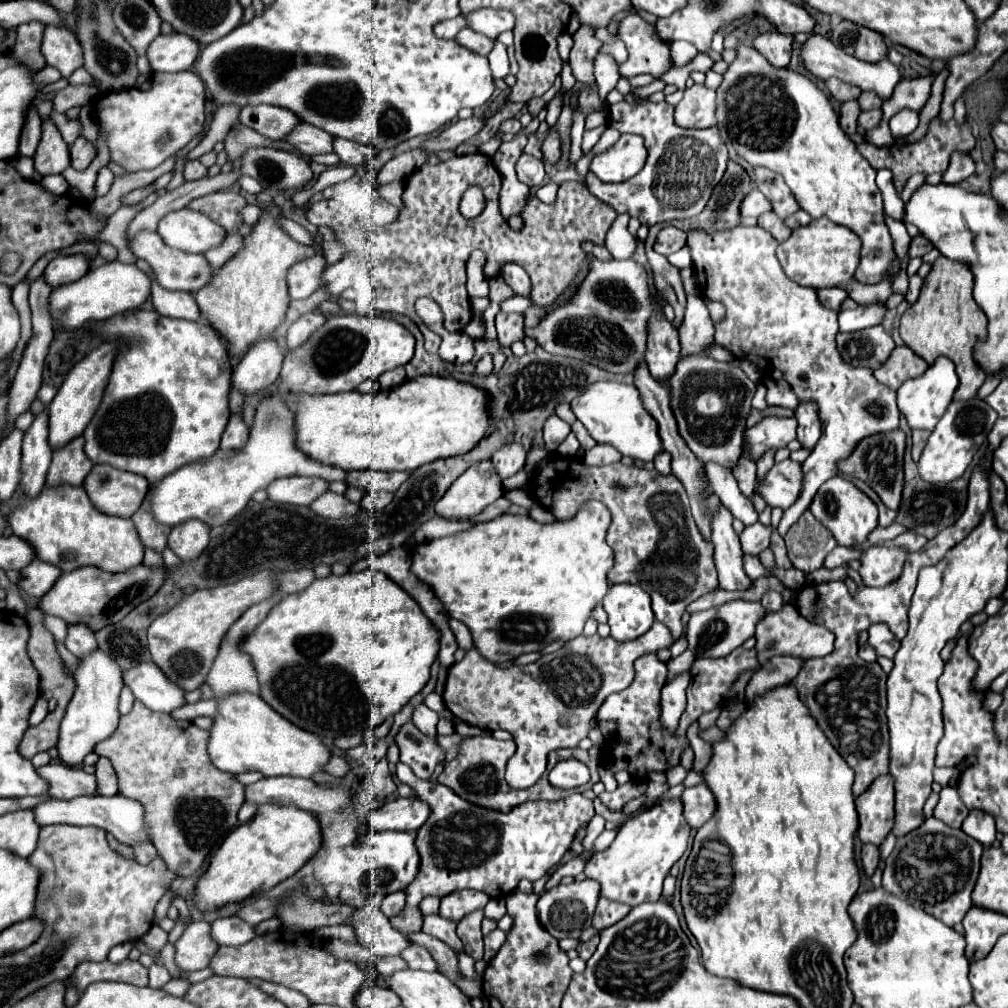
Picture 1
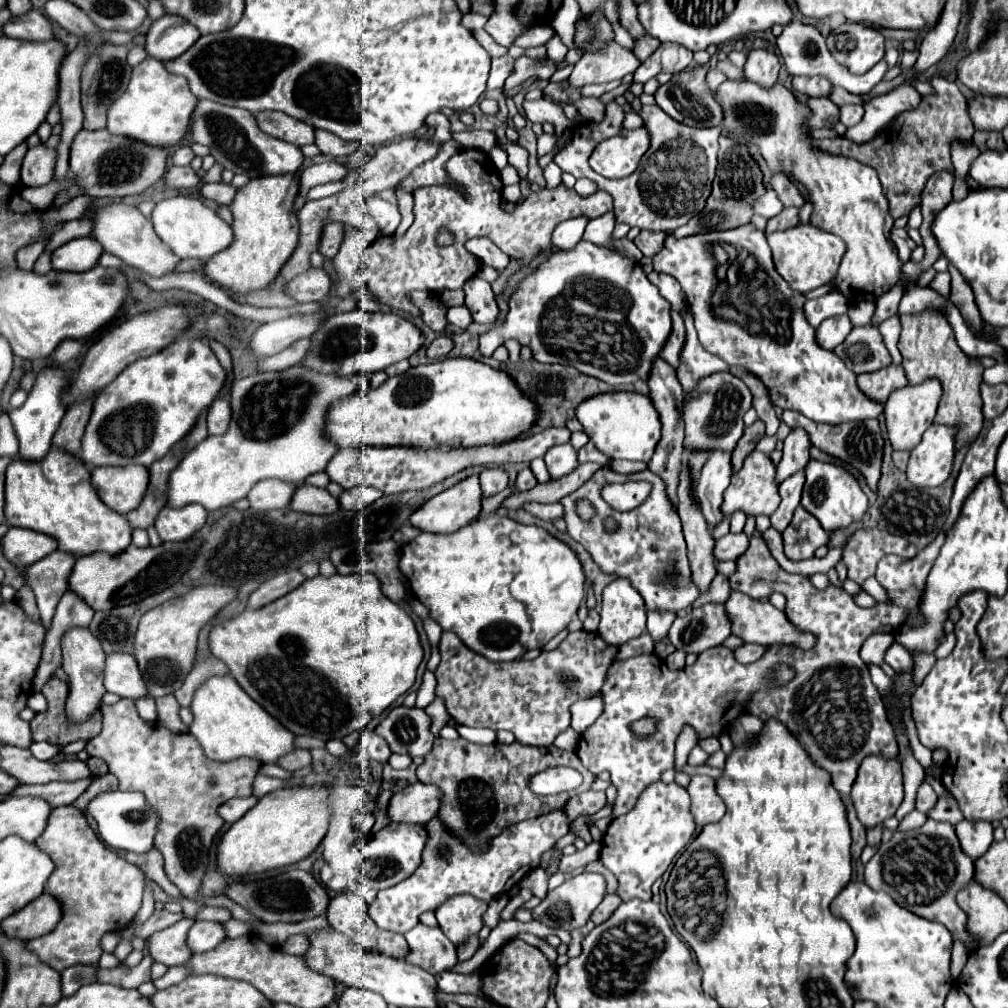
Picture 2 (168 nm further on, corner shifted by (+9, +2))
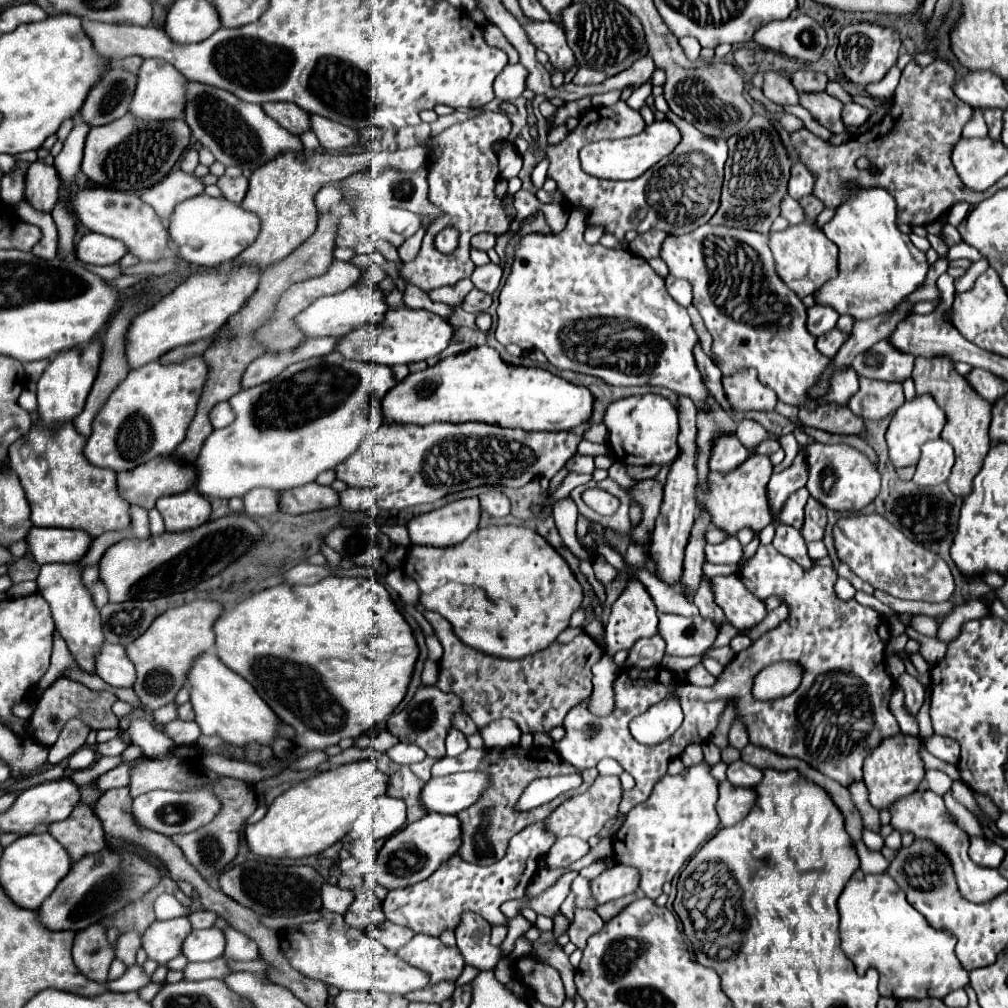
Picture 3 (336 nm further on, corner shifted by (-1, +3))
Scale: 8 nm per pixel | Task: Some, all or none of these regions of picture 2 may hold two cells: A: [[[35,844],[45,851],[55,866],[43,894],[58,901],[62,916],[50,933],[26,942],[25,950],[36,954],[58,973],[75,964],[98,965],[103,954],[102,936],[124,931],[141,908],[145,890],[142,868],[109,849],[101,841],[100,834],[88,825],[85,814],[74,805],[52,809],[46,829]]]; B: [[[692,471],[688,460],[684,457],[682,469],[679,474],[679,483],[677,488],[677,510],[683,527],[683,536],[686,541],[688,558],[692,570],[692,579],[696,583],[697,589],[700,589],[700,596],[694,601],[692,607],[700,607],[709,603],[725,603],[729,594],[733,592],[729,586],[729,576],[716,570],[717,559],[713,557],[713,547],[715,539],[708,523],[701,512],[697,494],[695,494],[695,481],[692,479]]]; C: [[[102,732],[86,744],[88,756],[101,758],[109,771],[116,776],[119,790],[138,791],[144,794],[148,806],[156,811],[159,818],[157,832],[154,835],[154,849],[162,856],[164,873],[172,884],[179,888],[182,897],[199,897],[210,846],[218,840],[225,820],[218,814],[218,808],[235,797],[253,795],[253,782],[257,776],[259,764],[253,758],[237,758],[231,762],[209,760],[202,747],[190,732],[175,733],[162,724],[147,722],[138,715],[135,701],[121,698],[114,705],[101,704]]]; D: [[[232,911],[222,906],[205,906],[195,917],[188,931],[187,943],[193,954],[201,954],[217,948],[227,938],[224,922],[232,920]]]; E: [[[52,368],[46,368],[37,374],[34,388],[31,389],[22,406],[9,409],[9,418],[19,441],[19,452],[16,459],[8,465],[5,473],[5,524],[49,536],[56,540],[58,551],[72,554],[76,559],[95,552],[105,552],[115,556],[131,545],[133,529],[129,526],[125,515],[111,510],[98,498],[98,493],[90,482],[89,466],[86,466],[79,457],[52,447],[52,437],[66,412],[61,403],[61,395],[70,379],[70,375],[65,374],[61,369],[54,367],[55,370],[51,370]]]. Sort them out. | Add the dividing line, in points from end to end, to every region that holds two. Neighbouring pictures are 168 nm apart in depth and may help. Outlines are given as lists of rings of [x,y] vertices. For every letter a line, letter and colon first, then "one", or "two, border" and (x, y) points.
A: one
B: two, border (717, 571), (709, 587), (700, 593)
C: one
D: two, border (195, 920), (207, 919), (222, 923)
E: two, border (51, 446), (45, 456), (39, 461), (23, 461), (16, 458)

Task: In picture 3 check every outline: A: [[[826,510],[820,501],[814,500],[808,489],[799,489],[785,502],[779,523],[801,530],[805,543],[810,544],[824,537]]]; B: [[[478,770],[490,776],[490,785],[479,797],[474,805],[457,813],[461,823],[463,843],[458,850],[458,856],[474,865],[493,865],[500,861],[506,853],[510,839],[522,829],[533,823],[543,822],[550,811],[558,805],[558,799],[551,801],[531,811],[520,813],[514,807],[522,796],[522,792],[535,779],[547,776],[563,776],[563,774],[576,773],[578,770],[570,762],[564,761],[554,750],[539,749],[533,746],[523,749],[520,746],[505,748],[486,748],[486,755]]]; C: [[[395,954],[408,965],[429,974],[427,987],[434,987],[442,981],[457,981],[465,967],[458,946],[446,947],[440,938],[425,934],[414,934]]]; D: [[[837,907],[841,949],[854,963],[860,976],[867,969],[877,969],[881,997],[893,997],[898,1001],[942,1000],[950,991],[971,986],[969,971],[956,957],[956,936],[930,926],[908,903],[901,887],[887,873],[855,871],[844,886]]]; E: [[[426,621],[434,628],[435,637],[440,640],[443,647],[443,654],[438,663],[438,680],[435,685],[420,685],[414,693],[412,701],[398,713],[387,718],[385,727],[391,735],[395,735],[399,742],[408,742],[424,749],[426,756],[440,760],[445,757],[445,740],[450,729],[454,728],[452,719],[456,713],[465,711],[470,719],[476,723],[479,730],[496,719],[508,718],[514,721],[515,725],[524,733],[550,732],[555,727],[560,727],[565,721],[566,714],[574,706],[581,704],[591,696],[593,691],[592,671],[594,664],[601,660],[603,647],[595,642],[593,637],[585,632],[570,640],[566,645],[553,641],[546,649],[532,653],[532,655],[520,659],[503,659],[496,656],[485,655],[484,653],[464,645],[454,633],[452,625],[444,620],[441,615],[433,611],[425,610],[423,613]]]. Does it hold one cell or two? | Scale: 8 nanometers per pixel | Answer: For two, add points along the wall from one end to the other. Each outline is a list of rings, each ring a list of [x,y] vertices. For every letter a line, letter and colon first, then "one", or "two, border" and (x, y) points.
A: two, border (811, 496), (804, 505), (804, 519), (801, 529)
B: one
C: one
D: one
E: two, border (435, 683), (442, 691), (451, 692), (456, 695), (461, 701), (463, 710)

